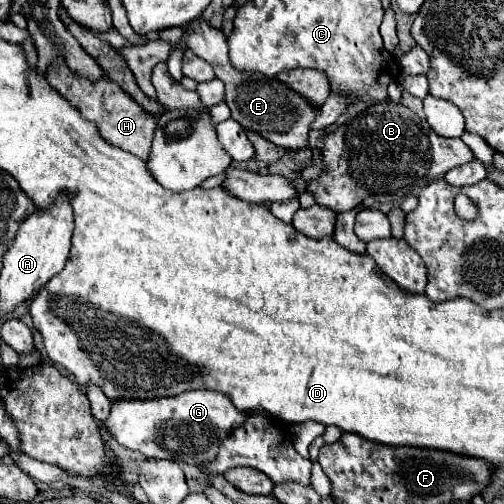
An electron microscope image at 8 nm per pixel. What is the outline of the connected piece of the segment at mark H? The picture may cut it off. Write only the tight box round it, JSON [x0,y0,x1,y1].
[45,59,157,161]

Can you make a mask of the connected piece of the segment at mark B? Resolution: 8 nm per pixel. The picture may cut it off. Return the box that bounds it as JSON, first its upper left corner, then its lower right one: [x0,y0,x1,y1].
[305,103,473,213]

